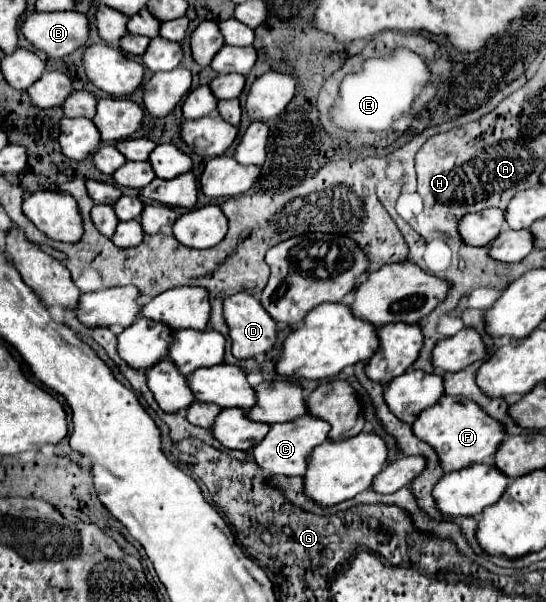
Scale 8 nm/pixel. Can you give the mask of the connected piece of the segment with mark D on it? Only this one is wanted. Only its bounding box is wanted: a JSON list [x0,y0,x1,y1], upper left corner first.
[225,293,277,359]

